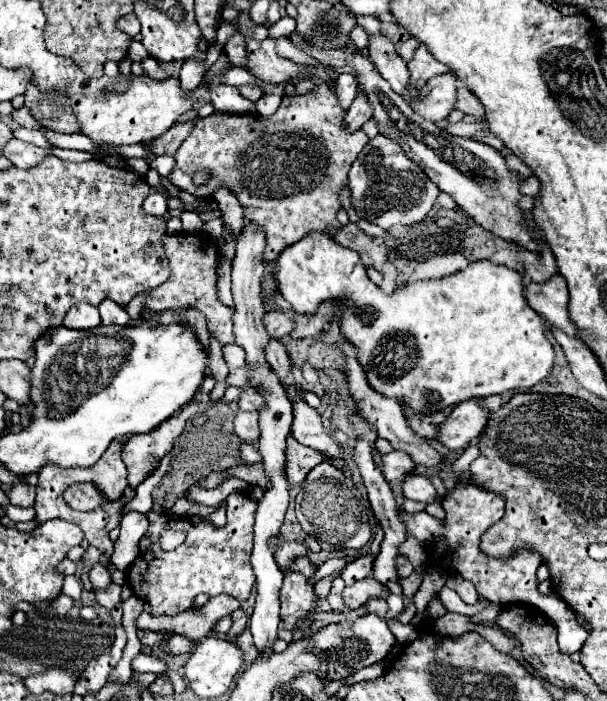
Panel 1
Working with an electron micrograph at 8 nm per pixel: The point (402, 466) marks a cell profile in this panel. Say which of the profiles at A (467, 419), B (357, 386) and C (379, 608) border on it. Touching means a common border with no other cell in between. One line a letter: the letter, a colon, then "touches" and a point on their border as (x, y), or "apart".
A: apart
B: touches (409, 455)
C: apart

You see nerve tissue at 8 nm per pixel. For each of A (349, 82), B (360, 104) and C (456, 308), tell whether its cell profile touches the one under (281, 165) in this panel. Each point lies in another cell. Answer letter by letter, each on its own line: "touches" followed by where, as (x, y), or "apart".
A: touches (339, 100)
B: touches (345, 126)
C: touches (295, 242)

